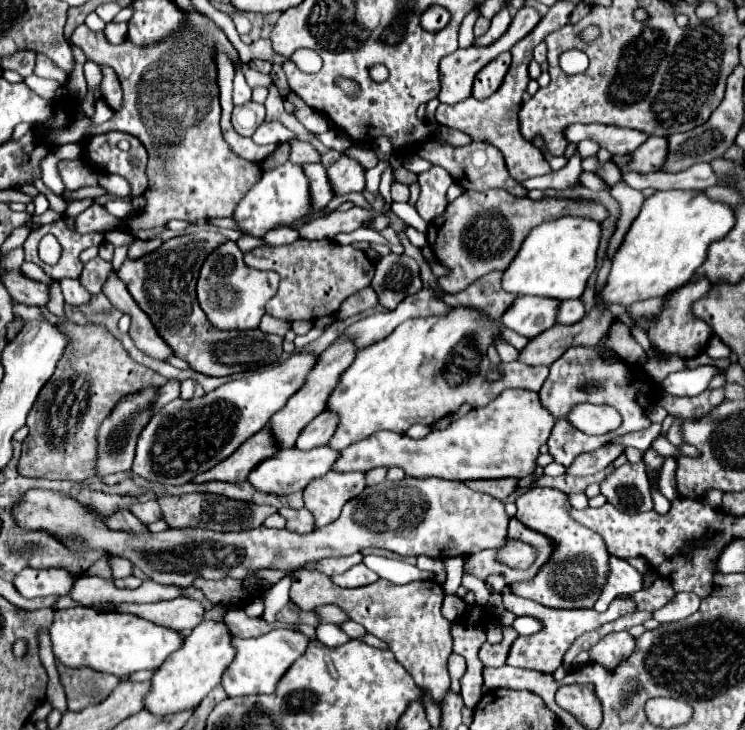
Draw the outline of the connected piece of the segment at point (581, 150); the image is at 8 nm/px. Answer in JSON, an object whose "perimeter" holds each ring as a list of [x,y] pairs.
{"perimeter":[[[583,140],[577,144],[577,151],[580,154],[581,158],[593,156],[598,152],[599,149],[600,146],[591,140]]]}

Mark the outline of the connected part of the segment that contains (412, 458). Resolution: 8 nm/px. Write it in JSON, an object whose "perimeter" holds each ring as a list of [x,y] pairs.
{"perimeter":[[[504,390],[488,406],[470,410],[464,418],[450,422],[448,428],[444,428],[444,430],[432,430],[422,440],[412,440],[406,434],[398,434],[398,432],[376,432],[376,434],[372,434],[372,438],[366,438],[362,442],[356,442],[356,444],[344,448],[342,456],[332,466],[332,470],[336,470],[336,472],[352,472],[352,470],[368,472],[376,466],[388,466],[388,468],[400,466],[400,468],[404,468],[406,476],[412,476],[412,478],[436,476],[436,478],[460,480],[460,482],[484,480],[484,478],[524,478],[534,472],[538,448],[542,444],[546,444],[554,422],[556,422],[556,418],[552,418],[552,414],[540,404],[538,392]]]}

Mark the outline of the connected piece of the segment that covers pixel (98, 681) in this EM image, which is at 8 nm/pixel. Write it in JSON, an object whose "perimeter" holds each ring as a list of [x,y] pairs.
{"perimeter":[[[56,662],[56,668],[66,690],[68,710],[72,712],[86,708],[88,704],[102,702],[118,686],[118,678],[114,674],[100,674],[88,668],[68,670],[60,666],[60,662]]]}

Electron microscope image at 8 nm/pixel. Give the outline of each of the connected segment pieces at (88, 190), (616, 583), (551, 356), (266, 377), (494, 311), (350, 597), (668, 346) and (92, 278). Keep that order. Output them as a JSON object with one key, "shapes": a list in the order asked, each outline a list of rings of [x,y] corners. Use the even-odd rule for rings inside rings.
{"shapes":[[[[99,185],[97,186],[92,186],[92,187],[84,187],[76,191],[69,191],[66,190],[64,194],[62,194],[62,198],[74,198],[74,199],[82,199],[82,198],[92,198],[95,200],[96,198],[103,196],[107,194],[107,192],[100,187]]],[[[610,556],[610,574],[608,574],[608,580],[602,588],[602,594],[600,594],[598,602],[594,604],[594,610],[596,612],[606,612],[608,604],[614,598],[634,594],[642,588],[644,588],[644,576],[636,568],[632,568],[628,562],[620,560],[616,556]]],[[[592,308],[584,320],[572,326],[552,326],[520,350],[520,362],[530,366],[550,366],[571,346],[596,346],[605,335],[612,318],[608,310]]],[[[314,352],[292,354],[284,362],[245,370],[234,374],[234,380],[194,400],[176,398],[140,432],[132,472],[160,484],[186,484],[198,474],[226,460],[242,442],[260,432],[272,414],[276,414],[296,390],[306,382],[306,376],[318,362]]],[[[490,272],[458,294],[444,294],[442,300],[448,306],[476,306],[488,312],[492,318],[500,318],[500,314],[504,314],[504,310],[508,310],[508,306],[516,300],[514,294],[500,288],[500,278],[502,272]]],[[[254,570],[250,576],[242,580],[246,590],[258,590],[260,594],[270,590],[270,584],[276,584],[284,576],[292,576],[290,600],[302,610],[314,610],[322,604],[340,606],[354,622],[362,624],[370,634],[384,640],[394,652],[396,660],[410,672],[416,686],[422,688],[432,702],[444,704],[444,698],[450,690],[448,676],[448,656],[452,654],[452,636],[450,622],[442,616],[440,606],[444,600],[444,590],[436,580],[414,580],[404,586],[396,586],[388,580],[378,580],[364,588],[338,588],[330,582],[328,576],[318,570]],[[382,584],[382,586],[380,586]]],[[[700,278],[700,282],[694,282],[694,284],[688,284],[684,288],[680,288],[664,306],[662,314],[658,320],[654,322],[648,322],[648,320],[638,320],[636,324],[640,328],[644,328],[648,332],[648,338],[650,342],[658,348],[658,350],[664,350],[666,354],[676,354],[676,356],[682,356],[684,360],[688,358],[694,358],[698,354],[704,352],[710,336],[712,336],[712,330],[708,328],[708,324],[704,324],[702,320],[694,318],[692,316],[692,304],[706,296],[706,292],[710,290],[710,282],[706,282],[704,278]]],[[[94,258],[84,266],[84,270],[80,274],[80,282],[90,294],[100,294],[100,290],[102,290],[110,272],[112,272],[110,262],[106,262],[102,258]]]]}

